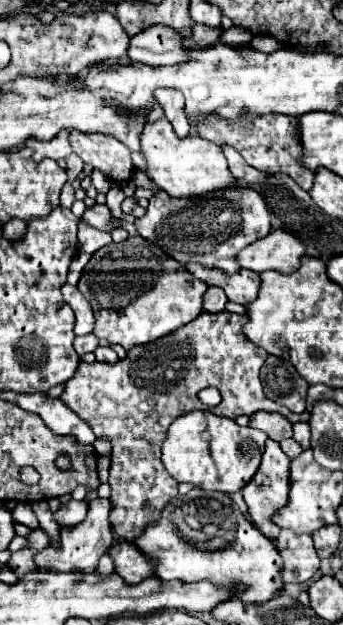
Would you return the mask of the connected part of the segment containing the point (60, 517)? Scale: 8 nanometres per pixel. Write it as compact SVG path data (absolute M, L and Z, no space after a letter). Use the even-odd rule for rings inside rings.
M71 499L69 503L61 505L59 511L53 513L53 519L55 519L61 527L65 527L65 525L77 525L79 521L85 519L87 509L89 509L89 503L87 503L87 501L75 501L75 499Z

